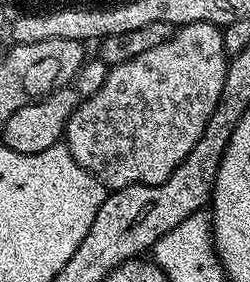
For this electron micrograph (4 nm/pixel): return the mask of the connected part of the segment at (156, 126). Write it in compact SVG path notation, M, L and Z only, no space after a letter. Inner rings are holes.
M189 22L180 25L174 36L165 44L157 44L157 48L149 48L149 52L141 52L141 56L137 56L133 60L125 60L125 64L110 67L105 84L101 84L101 88L97 88L97 92L82 99L79 107L73 112L73 116L69 116L67 121L65 145L69 148L73 160L77 160L77 164L81 168L85 168L85 172L89 172L95 179L102 182L108 191L130 186L156 186L169 180L171 173L189 156L189 152L193 152L197 140L201 140L201 132L205 132L205 124L209 124L209 116L213 116L213 112L221 100L221 88L225 88L228 61L229 55L225 48L222 29L213 22Z

